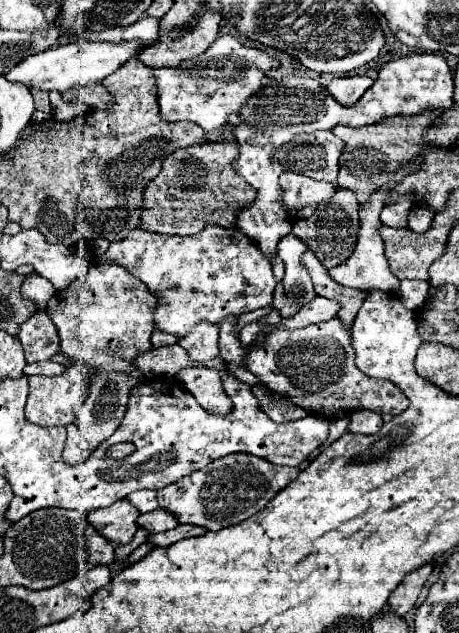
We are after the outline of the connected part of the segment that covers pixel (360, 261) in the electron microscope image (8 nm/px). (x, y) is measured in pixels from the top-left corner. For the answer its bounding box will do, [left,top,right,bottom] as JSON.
[329,187,399,293]

